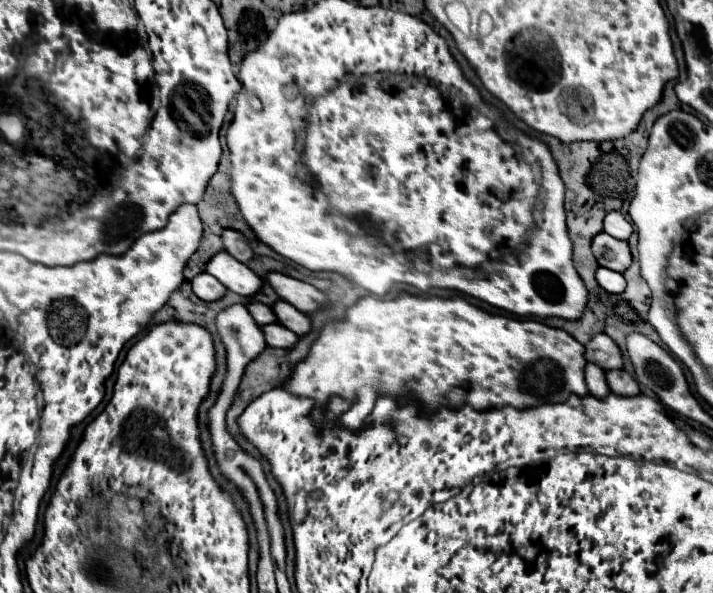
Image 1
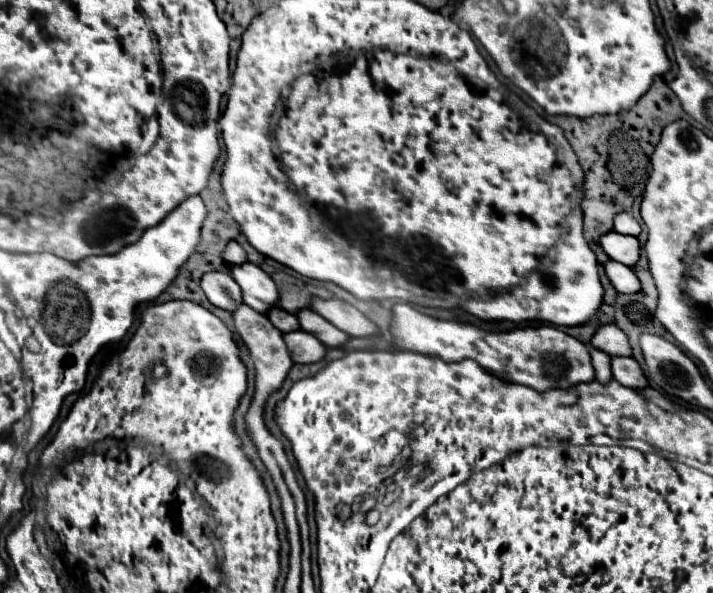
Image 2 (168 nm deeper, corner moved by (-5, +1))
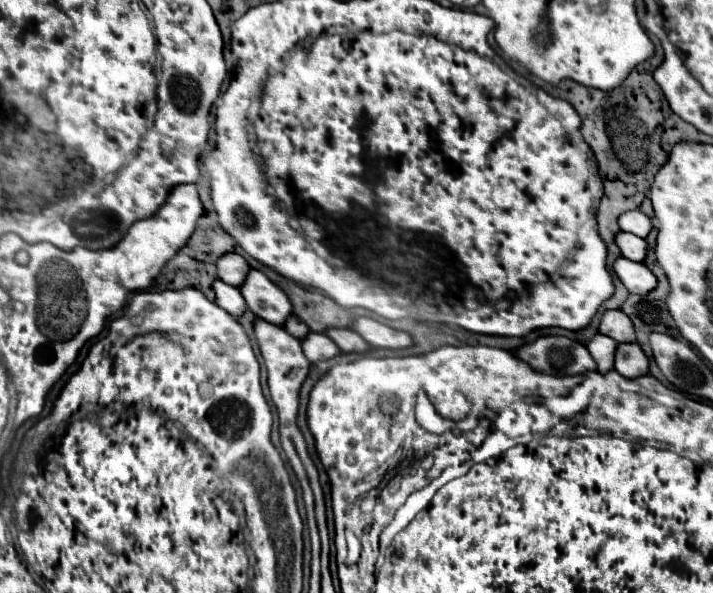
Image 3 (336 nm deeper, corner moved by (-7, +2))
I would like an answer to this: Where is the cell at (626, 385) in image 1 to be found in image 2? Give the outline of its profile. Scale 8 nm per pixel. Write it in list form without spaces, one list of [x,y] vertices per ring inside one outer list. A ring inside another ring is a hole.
[[[631,356],[613,358],[611,366],[613,366],[613,378],[617,382],[621,382],[623,386],[627,386],[627,388],[645,388],[647,386],[647,378],[645,378],[643,370]]]

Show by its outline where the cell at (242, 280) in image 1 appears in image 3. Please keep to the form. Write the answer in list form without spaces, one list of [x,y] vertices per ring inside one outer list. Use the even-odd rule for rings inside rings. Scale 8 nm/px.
[[[251,269],[239,289],[247,301],[247,307],[257,317],[275,325],[283,325],[283,321],[291,315],[291,303],[287,295],[265,273]]]

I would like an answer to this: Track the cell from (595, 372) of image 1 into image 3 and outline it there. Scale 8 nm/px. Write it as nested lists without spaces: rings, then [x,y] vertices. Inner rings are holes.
[[[595,335],[593,341],[587,343],[587,349],[591,353],[591,357],[597,361],[599,373],[609,373],[613,369],[613,359],[615,359],[615,341],[611,341],[611,337],[603,337],[603,335]]]

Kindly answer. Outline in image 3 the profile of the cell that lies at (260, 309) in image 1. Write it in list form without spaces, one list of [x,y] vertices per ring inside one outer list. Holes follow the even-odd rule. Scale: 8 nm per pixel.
[[[289,315],[283,327],[285,327],[285,331],[289,331],[297,339],[303,339],[309,333],[309,327],[303,321],[299,321],[299,317],[295,317],[295,315]]]

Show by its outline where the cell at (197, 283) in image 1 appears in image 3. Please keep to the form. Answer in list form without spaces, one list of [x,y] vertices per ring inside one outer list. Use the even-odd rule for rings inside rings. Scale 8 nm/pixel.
[[[215,279],[213,281],[213,291],[215,291],[215,303],[225,309],[229,315],[233,317],[239,317],[245,313],[247,305],[245,305],[245,299],[241,295],[241,291],[237,287],[231,287],[231,285],[225,285],[221,279]]]

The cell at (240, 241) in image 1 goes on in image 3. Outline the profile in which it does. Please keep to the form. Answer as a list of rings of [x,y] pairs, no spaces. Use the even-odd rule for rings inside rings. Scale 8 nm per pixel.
[[[225,253],[217,261],[217,277],[233,287],[239,287],[245,281],[249,269],[247,261],[237,253]]]

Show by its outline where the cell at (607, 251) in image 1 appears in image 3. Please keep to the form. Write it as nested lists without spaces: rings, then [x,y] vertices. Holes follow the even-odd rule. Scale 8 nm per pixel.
[[[619,231],[615,235],[615,243],[621,249],[621,255],[631,259],[631,261],[643,261],[645,259],[645,251],[647,251],[647,243],[645,239],[633,235],[633,233],[623,233]]]

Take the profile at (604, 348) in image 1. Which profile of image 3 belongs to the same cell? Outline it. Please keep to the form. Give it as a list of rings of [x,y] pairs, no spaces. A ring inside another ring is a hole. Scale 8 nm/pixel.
[[[605,311],[601,317],[599,333],[615,339],[617,343],[633,343],[635,341],[633,325],[623,311]]]

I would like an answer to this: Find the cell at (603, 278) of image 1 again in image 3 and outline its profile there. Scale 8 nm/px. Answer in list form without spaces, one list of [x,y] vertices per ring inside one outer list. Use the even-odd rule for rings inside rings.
[[[619,257],[613,263],[613,271],[621,279],[621,283],[629,289],[629,293],[647,295],[651,289],[655,289],[655,275],[643,263]]]

